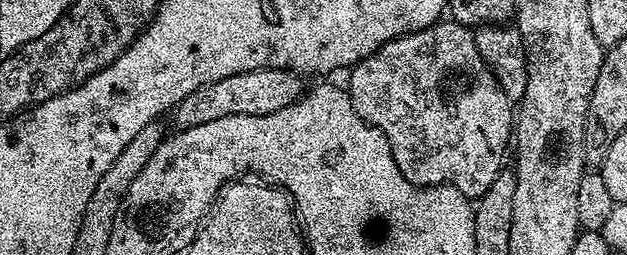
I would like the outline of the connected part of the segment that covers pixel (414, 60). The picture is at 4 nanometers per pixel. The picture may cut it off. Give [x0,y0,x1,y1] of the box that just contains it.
[346,18,514,202]

